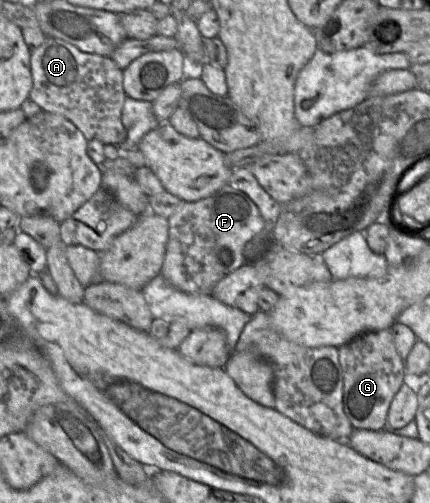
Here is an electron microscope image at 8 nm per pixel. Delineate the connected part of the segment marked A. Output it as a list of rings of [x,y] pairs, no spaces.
[[[47,38],[30,56],[33,87],[29,99],[42,110],[62,115],[71,121],[87,141],[98,140],[102,144],[119,145],[125,141],[127,130],[121,121],[126,94],[123,89],[123,70],[108,56],[86,53],[61,39]]]

